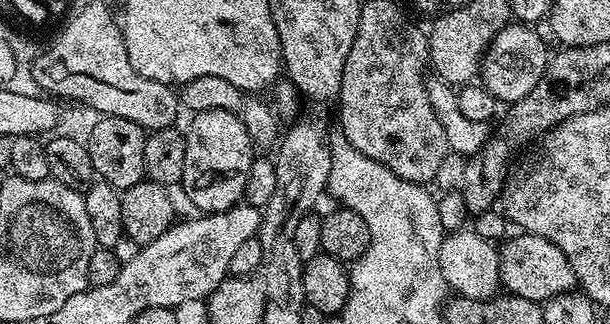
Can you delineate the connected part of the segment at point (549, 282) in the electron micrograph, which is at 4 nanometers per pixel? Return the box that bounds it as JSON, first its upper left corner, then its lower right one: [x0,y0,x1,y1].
[499,231,576,303]

